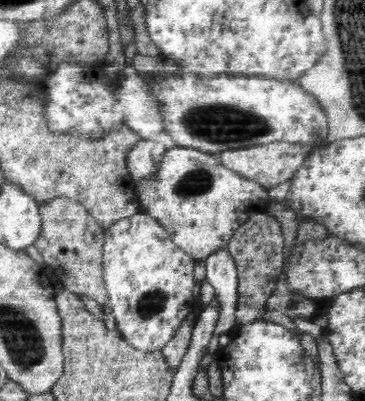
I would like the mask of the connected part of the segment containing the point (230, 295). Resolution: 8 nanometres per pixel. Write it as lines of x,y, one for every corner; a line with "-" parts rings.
226,249
213,252
205,259
205,265
206,282
213,286
217,302
217,323
207,353
216,354
220,348
219,337
229,335
239,327
236,316
240,296
239,278
235,262

